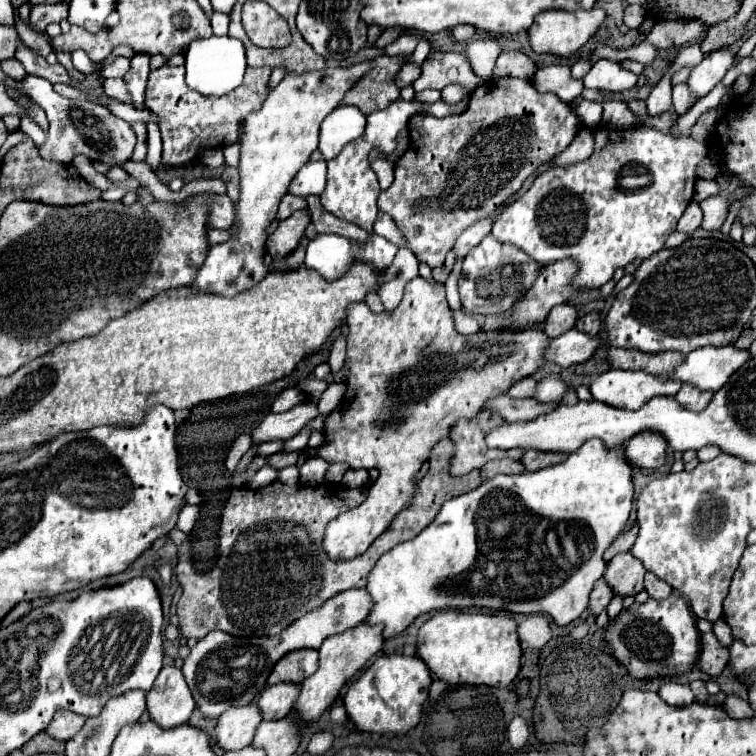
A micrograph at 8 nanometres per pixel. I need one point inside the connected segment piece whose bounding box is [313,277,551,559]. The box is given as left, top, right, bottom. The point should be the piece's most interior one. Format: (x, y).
(412, 377)

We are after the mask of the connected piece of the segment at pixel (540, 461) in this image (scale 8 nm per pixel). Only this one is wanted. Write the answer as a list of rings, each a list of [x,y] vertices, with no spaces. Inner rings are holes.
[[[527,449],[527,453],[523,455],[523,465],[527,467],[527,471],[537,471],[555,463],[563,463],[569,455],[567,453],[547,453],[547,451],[535,451],[535,449]]]

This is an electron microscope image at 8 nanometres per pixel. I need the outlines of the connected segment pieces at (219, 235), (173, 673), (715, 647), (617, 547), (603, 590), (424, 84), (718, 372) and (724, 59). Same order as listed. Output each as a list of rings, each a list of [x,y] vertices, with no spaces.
[[[230,228],[229,231],[217,231],[217,229],[209,229],[209,243],[211,243],[211,245],[215,245],[215,243],[229,241],[234,233],[235,228]]]
[[[161,669],[153,687],[147,691],[147,709],[151,719],[163,729],[171,729],[189,721],[189,715],[195,709],[195,701],[181,669]]]
[[[703,633],[701,635],[701,653],[695,665],[709,677],[717,677],[727,667],[727,661],[729,661],[729,649],[723,647],[713,637],[713,633]]]
[[[633,525],[629,531],[619,533],[619,537],[617,537],[617,539],[611,543],[611,547],[605,551],[605,555],[603,555],[605,561],[611,561],[615,555],[629,551],[629,549],[633,547],[635,539],[637,539],[637,531],[639,531],[639,525]]]
[[[599,579],[597,583],[595,583],[595,589],[591,591],[591,599],[589,599],[589,613],[593,615],[593,617],[597,617],[607,605],[609,605],[609,601],[613,599],[613,593],[611,593],[611,587],[607,585],[607,581],[605,579]]]
[[[431,51],[429,57],[423,61],[423,73],[413,83],[415,93],[423,89],[443,89],[447,85],[461,85],[469,87],[469,93],[473,93],[485,79],[475,77],[471,63],[465,59],[463,53],[441,53]]]
[[[733,343],[723,347],[703,347],[691,351],[671,375],[677,381],[697,385],[699,389],[719,391],[729,381],[729,377],[749,359],[749,349],[737,349]]]
[[[717,49],[705,55],[705,59],[697,67],[693,67],[687,85],[693,89],[695,95],[705,97],[731,69],[733,59],[735,53],[731,53],[731,49]]]

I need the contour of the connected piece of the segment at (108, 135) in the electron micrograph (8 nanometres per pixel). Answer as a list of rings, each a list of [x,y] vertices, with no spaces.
[[[27,74],[17,83],[17,91],[29,95],[31,99],[37,99],[37,103],[41,103],[41,109],[47,113],[47,119],[51,121],[47,141],[43,145],[37,145],[43,159],[69,165],[77,155],[85,155],[91,161],[101,161],[107,167],[123,167],[123,163],[131,159],[133,147],[137,143],[135,131],[127,121],[109,113],[107,107],[95,105],[91,101],[69,101],[57,95],[49,81],[33,74]]]

